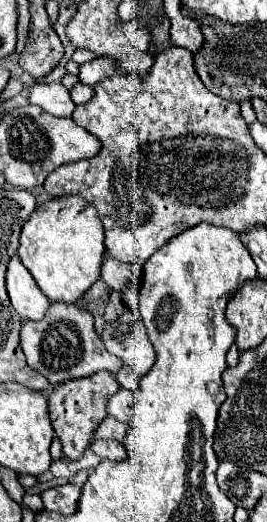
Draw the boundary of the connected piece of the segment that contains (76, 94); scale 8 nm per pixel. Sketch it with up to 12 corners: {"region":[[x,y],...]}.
{"region":[[87,84],[71,88],[75,104],[89,102],[93,98],[93,88]]}

